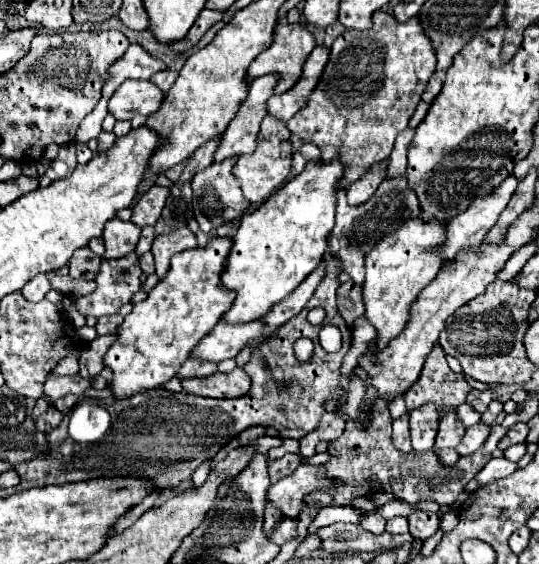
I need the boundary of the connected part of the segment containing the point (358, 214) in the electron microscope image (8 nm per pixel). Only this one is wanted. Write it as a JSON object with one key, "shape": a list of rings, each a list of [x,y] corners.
{"shape":[[[393,178],[383,180],[373,194],[373,198],[359,206],[349,206],[345,190],[337,192],[337,214],[335,214],[335,228],[329,234],[329,252],[341,260],[343,270],[351,276],[353,282],[362,285],[365,280],[365,256],[375,248],[375,244],[399,230],[405,220],[419,216],[419,202],[413,190],[407,188],[407,178]]]}

